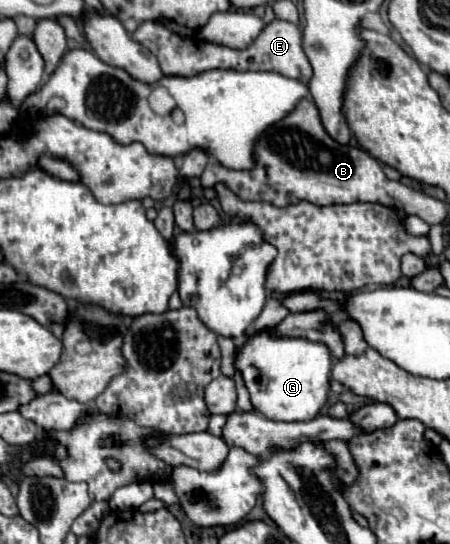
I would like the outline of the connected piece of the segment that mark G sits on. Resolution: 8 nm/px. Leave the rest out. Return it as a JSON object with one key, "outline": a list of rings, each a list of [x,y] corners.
{"outline":[[[269,329],[247,333],[245,343],[237,349],[235,369],[243,375],[245,387],[249,389],[251,403],[255,411],[273,421],[309,421],[319,415],[327,403],[327,393],[331,393],[331,367],[335,359],[327,345],[309,341],[305,337],[277,337]]]}

